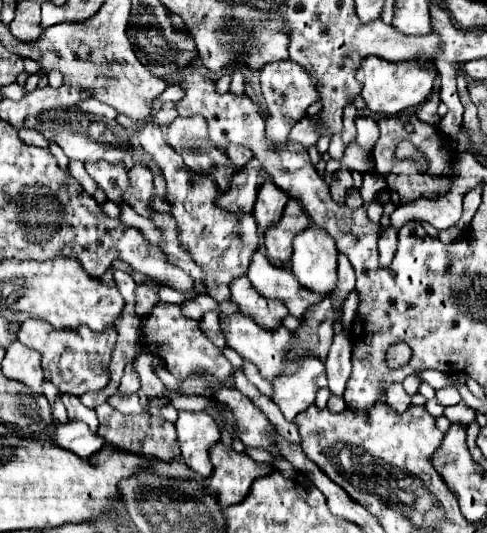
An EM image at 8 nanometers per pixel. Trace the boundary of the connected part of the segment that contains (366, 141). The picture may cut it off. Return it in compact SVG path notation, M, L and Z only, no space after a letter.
M360 116L354 122L356 122L356 130L358 130L358 146L362 146L364 150L372 150L380 136L376 120L368 118L368 116Z

